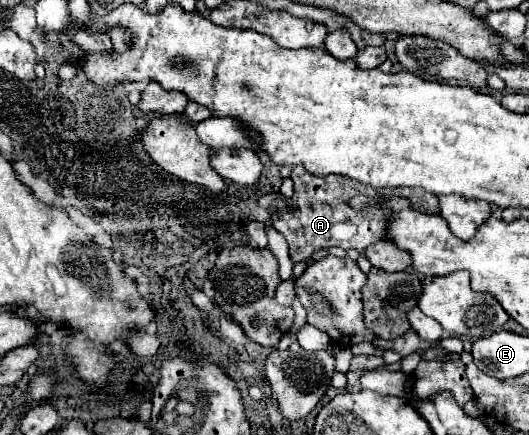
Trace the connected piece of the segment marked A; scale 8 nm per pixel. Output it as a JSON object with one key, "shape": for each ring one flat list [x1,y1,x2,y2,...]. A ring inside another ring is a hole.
{"shape":[[301,166,293,168,291,180,295,182,295,192,291,196,291,204,289,206,282,204,272,208,271,220,273,220,273,228,285,236,293,264,297,264,301,260,309,260,311,254,321,248,339,246,343,250,355,248,355,250,363,252,369,244,383,240,385,230,387,230,387,214,383,214,383,208,379,206,379,202,375,206,365,208,363,212,355,212,347,204,353,196,367,194,367,196,381,198,381,196,393,194,393,196,407,196,409,200,417,202,417,194,413,188,383,190,383,194,377,194,373,188,361,186,355,180,349,180,343,176,319,178,319,176,313,176,311,172,305,172,305,168,301,168]]}

